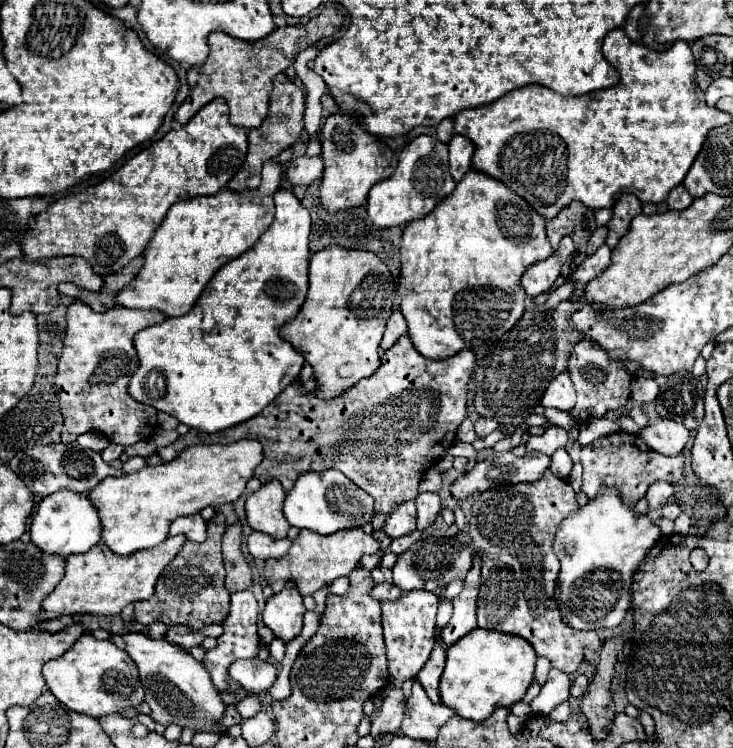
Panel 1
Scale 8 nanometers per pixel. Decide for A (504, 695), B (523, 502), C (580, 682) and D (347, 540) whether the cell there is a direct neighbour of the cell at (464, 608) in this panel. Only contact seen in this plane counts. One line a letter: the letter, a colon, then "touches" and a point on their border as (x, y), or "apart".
A: touches (462, 636)
B: touches (478, 588)
C: apart
D: apart

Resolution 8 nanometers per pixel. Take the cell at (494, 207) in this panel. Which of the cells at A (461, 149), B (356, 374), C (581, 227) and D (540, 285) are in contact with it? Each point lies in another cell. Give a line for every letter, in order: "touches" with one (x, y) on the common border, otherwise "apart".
A: touches (463, 175)
B: touches (396, 292)
C: touches (547, 235)
D: touches (527, 269)

